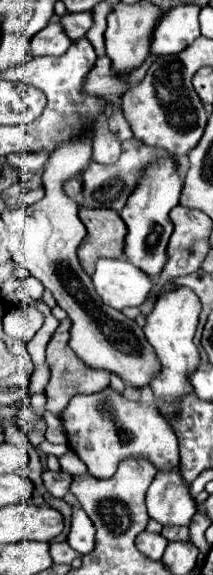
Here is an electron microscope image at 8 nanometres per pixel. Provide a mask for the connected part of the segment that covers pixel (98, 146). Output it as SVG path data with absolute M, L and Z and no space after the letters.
M101 132L93 140L93 160L99 164L115 164L119 160L121 142L117 142L117 136L111 132Z

